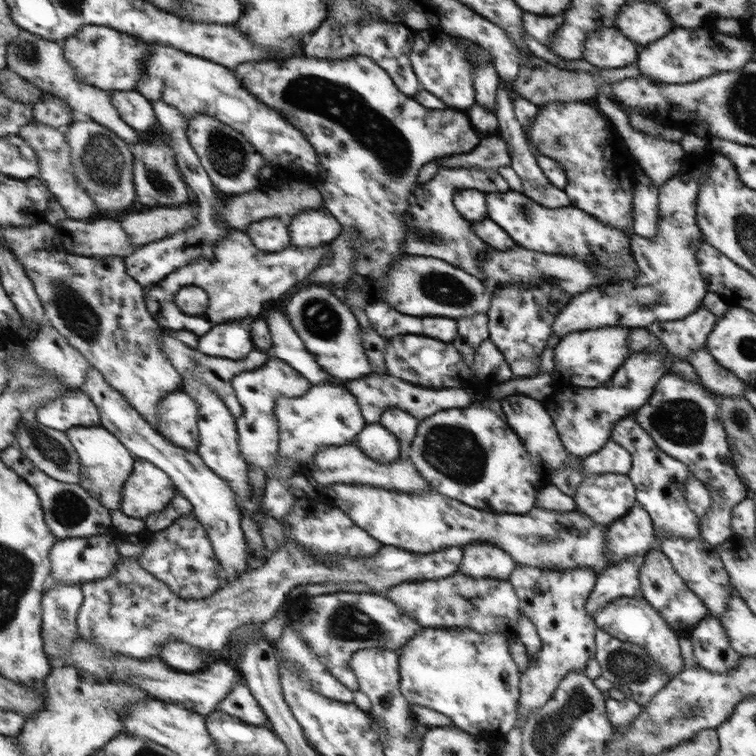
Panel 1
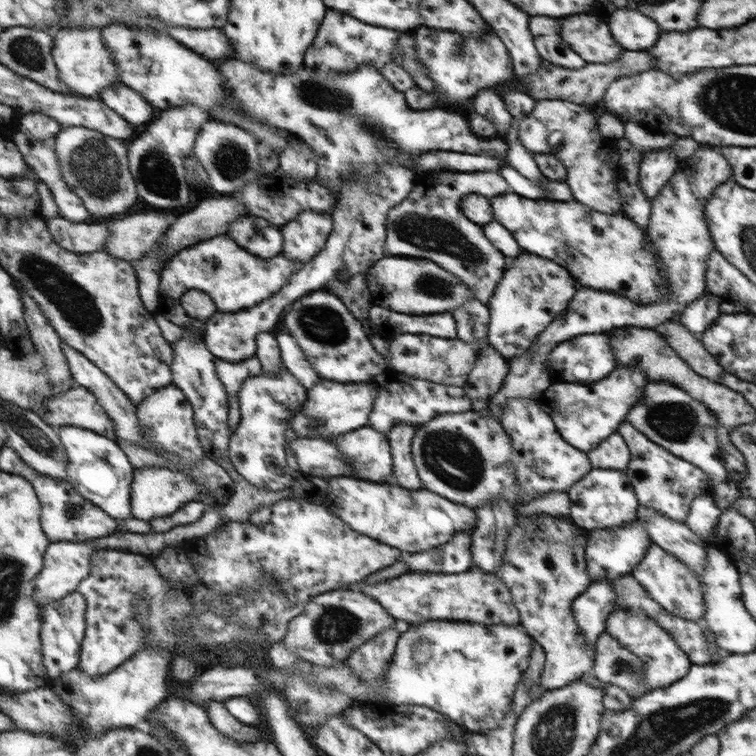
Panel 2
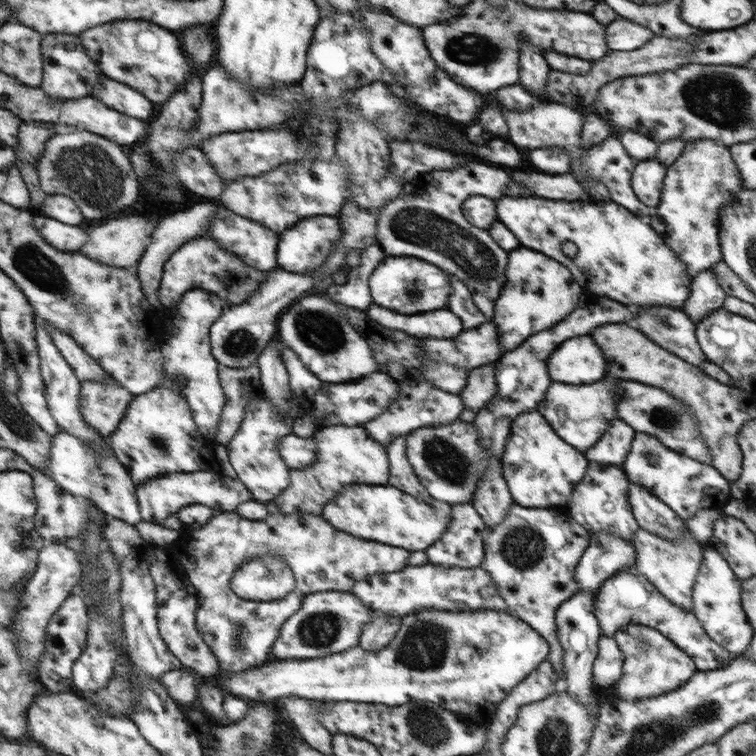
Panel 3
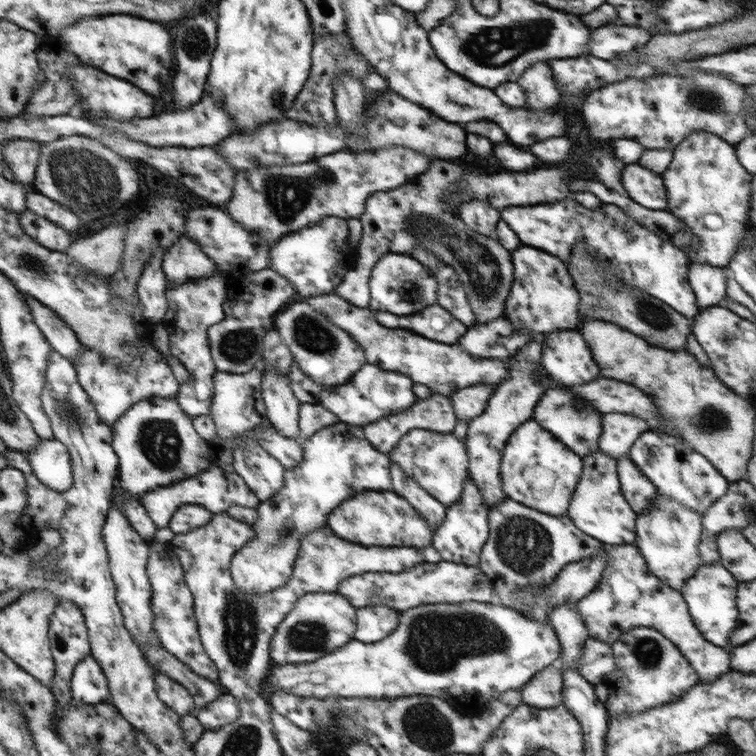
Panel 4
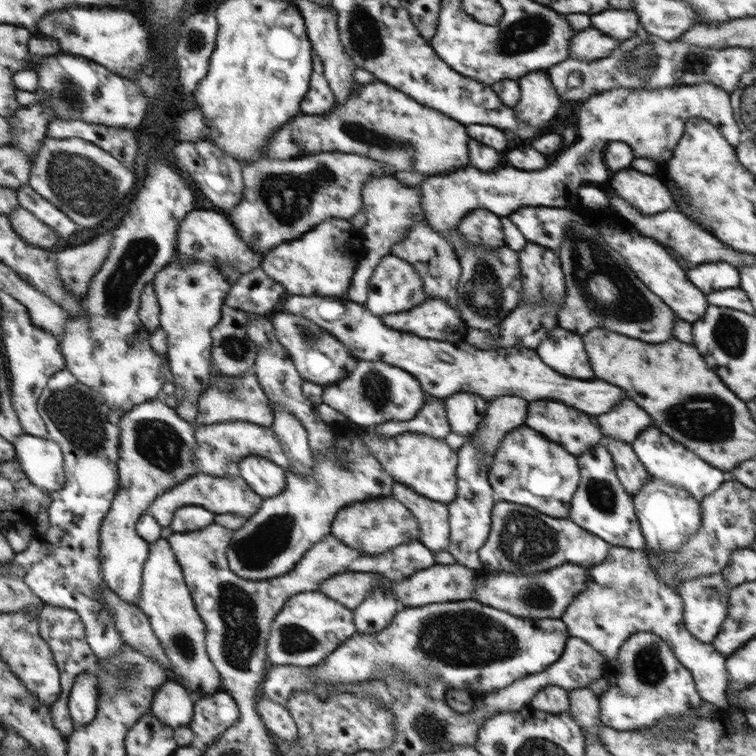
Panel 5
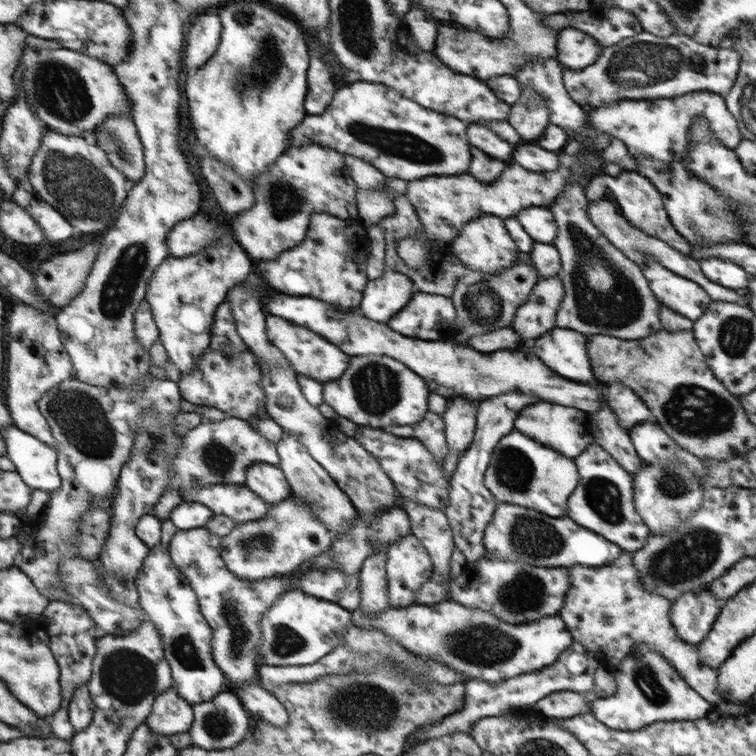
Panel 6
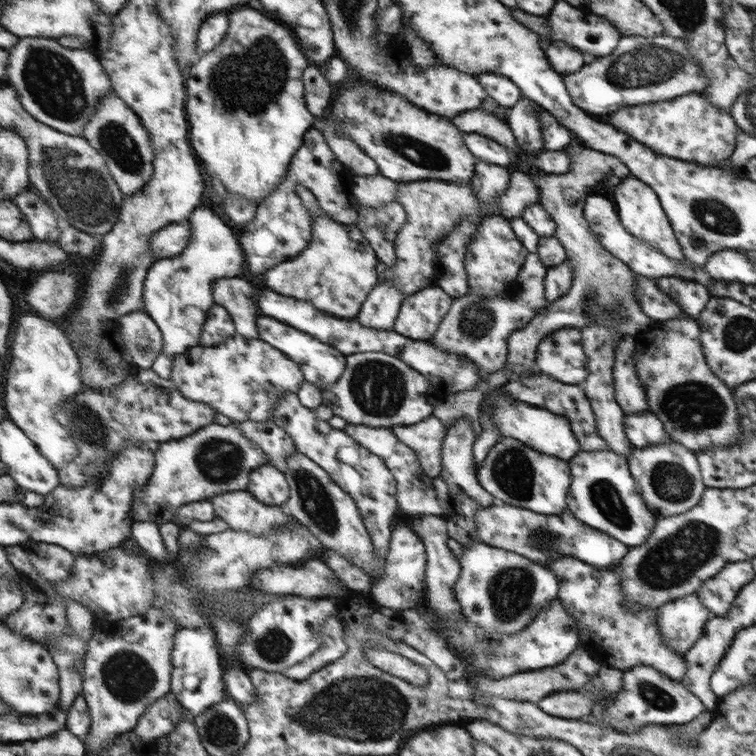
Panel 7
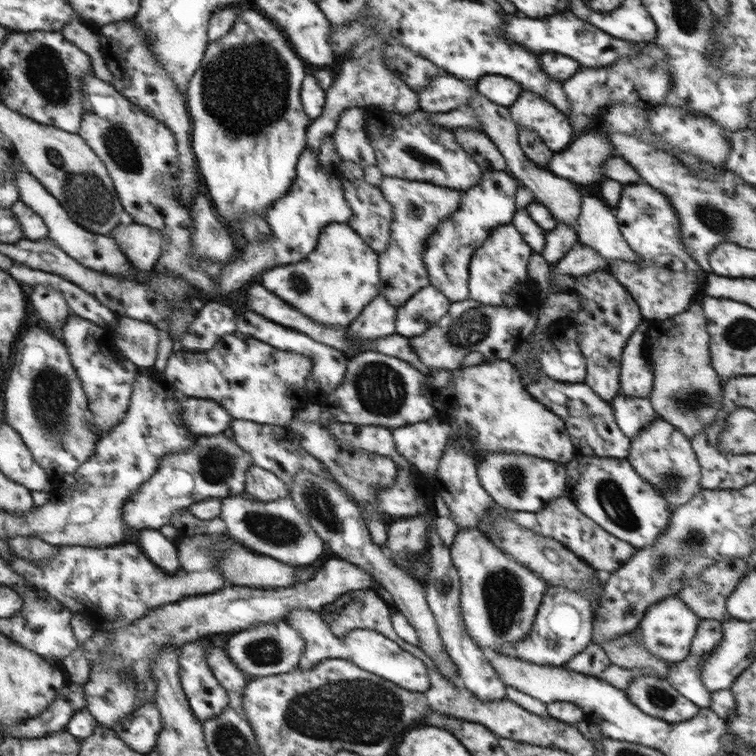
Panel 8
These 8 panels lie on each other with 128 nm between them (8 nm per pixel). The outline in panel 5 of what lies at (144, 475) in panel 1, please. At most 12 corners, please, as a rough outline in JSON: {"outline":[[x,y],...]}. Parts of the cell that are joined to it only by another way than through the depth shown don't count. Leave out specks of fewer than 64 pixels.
{"outline":[[207,471],[153,501],[161,524],[181,506],[249,518],[263,499],[240,477]]}

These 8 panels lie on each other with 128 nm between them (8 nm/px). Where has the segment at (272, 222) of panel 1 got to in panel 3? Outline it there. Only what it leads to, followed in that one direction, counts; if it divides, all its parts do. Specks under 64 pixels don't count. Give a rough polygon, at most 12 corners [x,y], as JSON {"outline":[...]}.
{"outline":[[219,207],[205,237],[260,271],[275,269],[277,233]]}

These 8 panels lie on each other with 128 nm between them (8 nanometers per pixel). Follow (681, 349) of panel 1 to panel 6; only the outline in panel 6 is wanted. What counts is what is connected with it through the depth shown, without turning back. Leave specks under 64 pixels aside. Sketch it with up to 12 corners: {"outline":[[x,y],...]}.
{"outline":[[721,258],[699,260],[703,276],[719,286],[744,290],[751,277]]}

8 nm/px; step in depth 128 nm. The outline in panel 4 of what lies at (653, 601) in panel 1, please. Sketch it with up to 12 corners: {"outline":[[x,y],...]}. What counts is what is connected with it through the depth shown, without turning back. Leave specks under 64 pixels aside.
{"outline":[[657,493],[634,546],[673,590],[702,562],[700,515]]}

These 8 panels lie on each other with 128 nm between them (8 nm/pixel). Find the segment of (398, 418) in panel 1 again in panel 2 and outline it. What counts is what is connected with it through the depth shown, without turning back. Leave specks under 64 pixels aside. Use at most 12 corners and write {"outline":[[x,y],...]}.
{"outline":[[400,424],[386,433],[392,477],[406,490],[421,483],[411,445],[416,426]]}

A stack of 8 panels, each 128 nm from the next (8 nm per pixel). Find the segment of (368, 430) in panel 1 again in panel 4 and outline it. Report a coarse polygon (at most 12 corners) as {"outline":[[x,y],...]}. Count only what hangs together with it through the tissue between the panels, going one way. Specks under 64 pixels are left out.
{"outline":[[337,422],[301,442],[259,502],[233,585],[277,591],[300,538],[357,493],[391,490],[391,459]]}

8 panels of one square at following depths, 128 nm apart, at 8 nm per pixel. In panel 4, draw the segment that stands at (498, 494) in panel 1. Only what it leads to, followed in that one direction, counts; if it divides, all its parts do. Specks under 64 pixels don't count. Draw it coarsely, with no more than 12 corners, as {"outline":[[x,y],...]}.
{"outline":[[409,430],[388,456],[447,507],[469,480],[467,444]]}

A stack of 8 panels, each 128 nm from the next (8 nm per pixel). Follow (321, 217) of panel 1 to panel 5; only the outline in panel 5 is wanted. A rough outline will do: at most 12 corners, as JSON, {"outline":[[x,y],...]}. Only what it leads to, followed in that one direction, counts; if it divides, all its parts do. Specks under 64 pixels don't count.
{"outline":[[329,218],[262,255],[286,294],[348,300],[354,227]]}

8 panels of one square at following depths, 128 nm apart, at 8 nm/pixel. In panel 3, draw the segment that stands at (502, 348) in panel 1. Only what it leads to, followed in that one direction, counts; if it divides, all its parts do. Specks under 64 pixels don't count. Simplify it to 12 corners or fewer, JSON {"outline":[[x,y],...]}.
{"outline":[[508,252],[495,324],[503,353],[565,319],[584,291],[565,266]]}

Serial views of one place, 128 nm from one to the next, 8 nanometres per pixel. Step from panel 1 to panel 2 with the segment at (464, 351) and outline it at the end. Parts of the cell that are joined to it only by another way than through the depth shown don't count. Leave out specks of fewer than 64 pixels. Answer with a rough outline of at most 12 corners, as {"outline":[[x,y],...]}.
{"outline":[[473,298],[453,310],[457,338],[467,344],[484,340],[486,305]]}

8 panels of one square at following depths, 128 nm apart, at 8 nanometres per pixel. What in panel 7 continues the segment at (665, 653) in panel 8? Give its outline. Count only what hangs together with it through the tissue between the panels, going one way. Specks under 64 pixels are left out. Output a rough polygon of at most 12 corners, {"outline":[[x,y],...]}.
{"outline":[[696,593],[655,614],[664,642],[680,655],[712,617]]}

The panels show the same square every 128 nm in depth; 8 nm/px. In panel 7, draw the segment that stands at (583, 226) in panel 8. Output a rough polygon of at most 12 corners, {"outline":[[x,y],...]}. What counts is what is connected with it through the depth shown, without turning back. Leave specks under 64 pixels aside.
{"outline":[[589,195],[583,219],[600,245],[644,278],[710,276],[627,233],[614,203]]}

